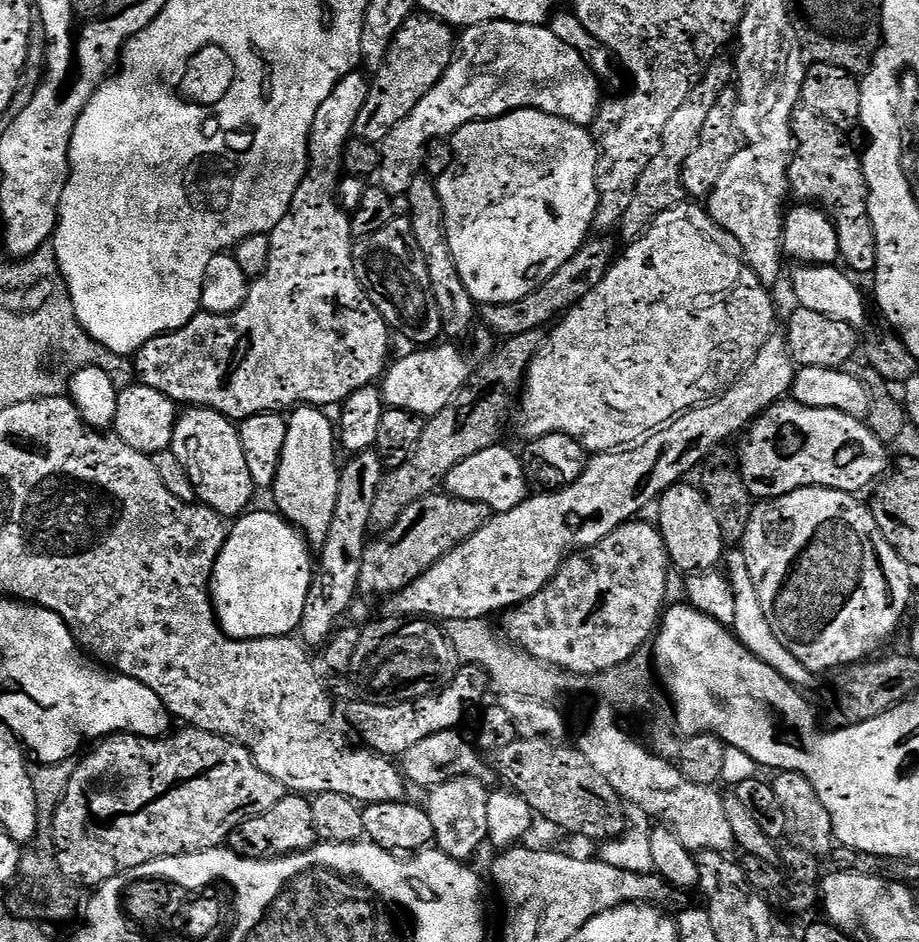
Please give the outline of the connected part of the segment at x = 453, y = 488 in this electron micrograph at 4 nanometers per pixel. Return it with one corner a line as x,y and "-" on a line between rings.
498,443
486,450
478,450
478,454
470,454
470,458
462,458
462,462
455,464
444,480
443,487
446,489
447,495
462,498
466,502
482,502
492,514
514,510
523,500
528,499
530,485
524,473
523,459
517,453
515,456
510,449
504,447
503,443

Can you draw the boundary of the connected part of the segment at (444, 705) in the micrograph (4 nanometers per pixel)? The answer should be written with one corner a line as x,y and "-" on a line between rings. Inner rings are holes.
464,664
453,678
451,686
401,704
378,702
373,705
375,708
372,710
368,706
358,706
349,714
348,724
364,739
363,743
379,756
399,758
406,750
410,750
410,746
414,746
422,738
428,738
430,734
459,729
459,724
464,720
464,704
474,703
480,692
489,691
489,688
490,681
485,672
479,671
474,664
-
455,688
460,692
455,692

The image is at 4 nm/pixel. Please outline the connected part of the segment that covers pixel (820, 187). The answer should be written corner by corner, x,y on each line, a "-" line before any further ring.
797,107
796,111
792,113
794,151
788,166
788,187
791,195
797,196
795,198
797,201
819,206
828,213
838,234
840,260
848,263
847,267
853,273
868,272
868,274
872,274
876,270
876,239
874,238
874,226
870,222
868,213
868,183
864,177
861,153
855,152
848,145
848,140
844,136
847,135
841,129
826,122
822,117
815,116
808,108

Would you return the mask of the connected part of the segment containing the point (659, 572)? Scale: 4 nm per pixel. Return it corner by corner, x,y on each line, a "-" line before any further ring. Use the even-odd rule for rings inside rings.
633,518
626,524
618,525
606,538
602,538
602,542
598,542
589,548
581,548
573,551
565,559
564,563
561,564
560,569
552,575
551,582
541,592
534,594
534,598
518,604
514,608
507,609
502,616
502,619
504,619
504,628
502,627
503,635
515,647
520,648
524,652
528,652
534,659
540,660
543,664
547,664
557,670
563,670
569,674
585,677
595,676
598,672
610,670
622,662
631,660
633,656
637,655
643,649
640,647
647,640
649,643
653,639
654,633
661,623
662,613
666,608
664,599
668,596
668,568
670,569
668,551
666,550
666,542
662,538
659,527
655,523
647,524
644,518

